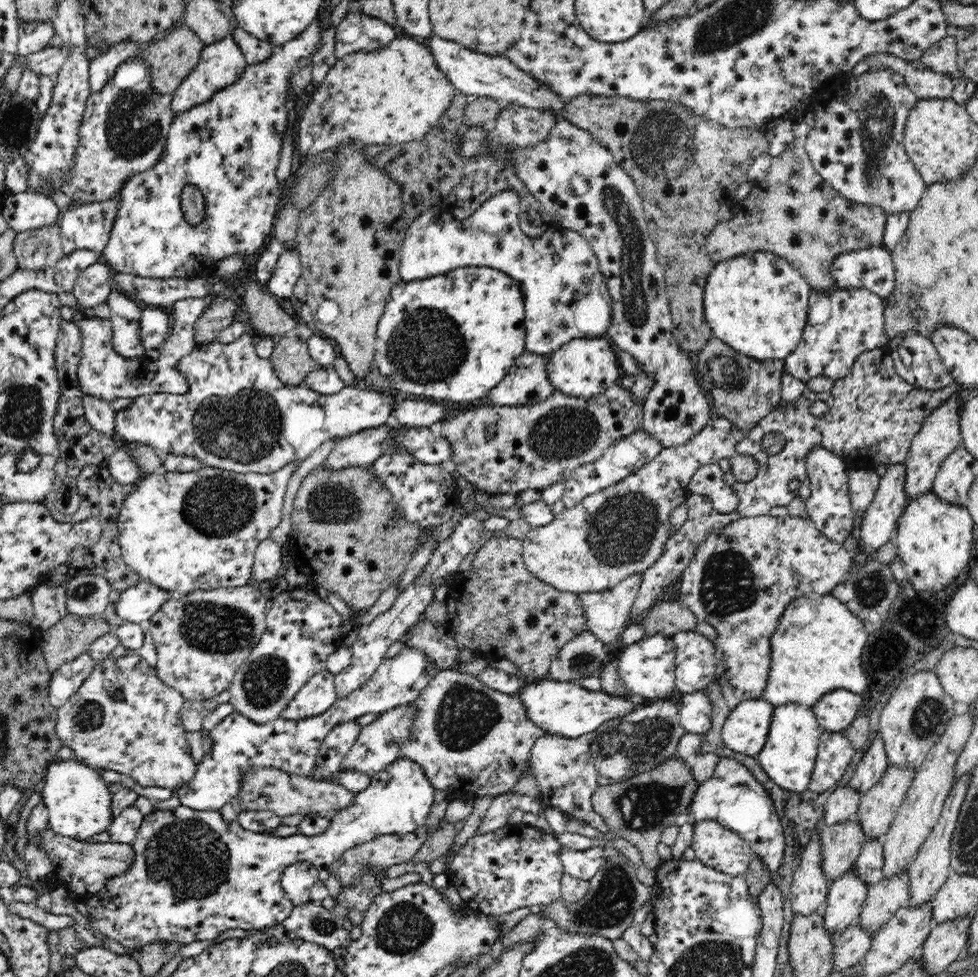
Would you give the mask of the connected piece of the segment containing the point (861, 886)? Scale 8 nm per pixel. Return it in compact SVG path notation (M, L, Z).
M849 871L829 884L824 907L821 909L822 928L830 938L859 922L859 914L864 906L868 887Z

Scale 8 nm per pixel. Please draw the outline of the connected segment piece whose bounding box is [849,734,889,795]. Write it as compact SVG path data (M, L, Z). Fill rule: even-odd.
M877 734L877 738L871 742L862 760L856 766L849 785L863 795L877 782L880 782L882 775L888 767L889 764L886 751L884 750L884 743L882 743L880 736L878 738Z

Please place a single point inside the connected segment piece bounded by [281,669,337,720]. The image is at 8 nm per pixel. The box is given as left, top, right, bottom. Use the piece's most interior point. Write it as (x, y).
(318, 694)

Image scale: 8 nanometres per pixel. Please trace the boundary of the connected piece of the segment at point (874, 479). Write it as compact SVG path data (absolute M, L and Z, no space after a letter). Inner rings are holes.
M851 469L848 479L852 509L863 514L874 500L881 477L874 469Z

